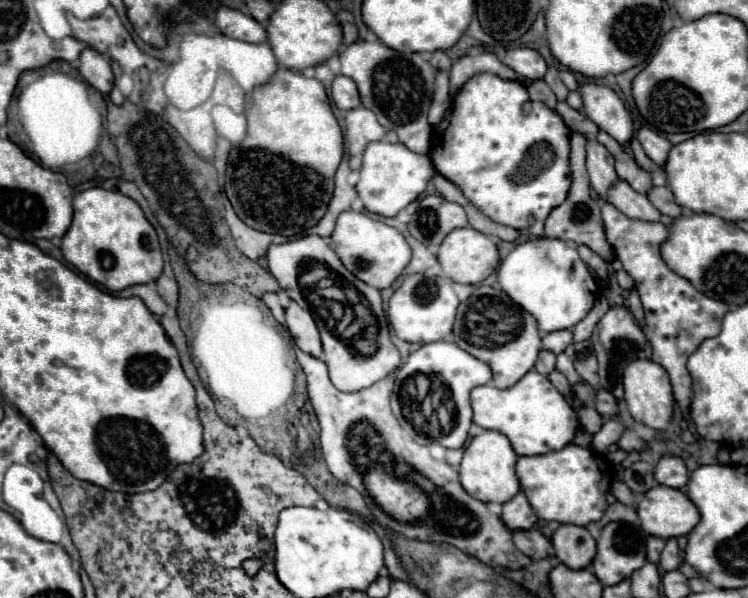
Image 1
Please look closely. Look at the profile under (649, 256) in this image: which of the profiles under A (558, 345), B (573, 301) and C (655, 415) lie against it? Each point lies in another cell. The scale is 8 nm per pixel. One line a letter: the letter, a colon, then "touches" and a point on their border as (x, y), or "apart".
A: apart
B: apart
C: touches (668, 377)

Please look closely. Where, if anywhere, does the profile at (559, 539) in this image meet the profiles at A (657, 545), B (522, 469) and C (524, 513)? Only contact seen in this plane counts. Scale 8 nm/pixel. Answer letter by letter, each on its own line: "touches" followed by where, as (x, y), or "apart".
A: apart
B: touches (574, 524)
C: apart

